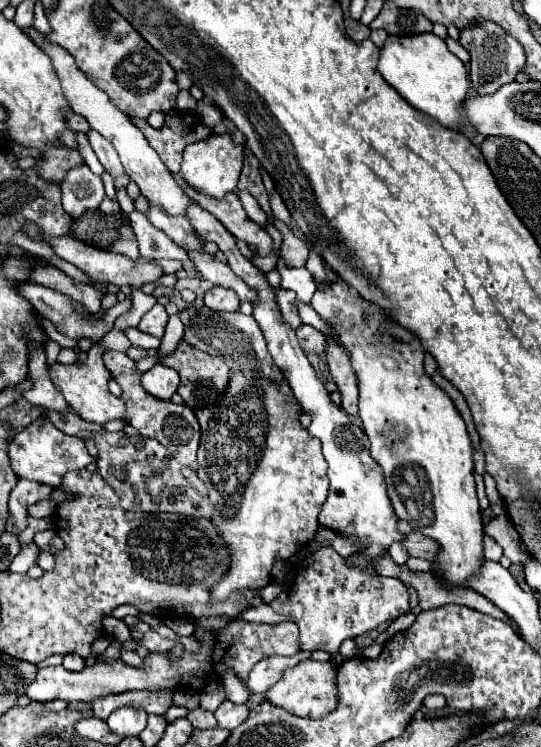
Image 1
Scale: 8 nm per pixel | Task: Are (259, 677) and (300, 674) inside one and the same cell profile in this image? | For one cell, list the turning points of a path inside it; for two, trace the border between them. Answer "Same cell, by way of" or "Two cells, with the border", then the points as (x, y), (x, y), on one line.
Two cells, with the border (265, 694), (266, 690), (272, 684), (275, 684), (276, 680), (280, 679), (281, 673), (285, 669), (294, 667), (301, 661), (310, 658)

